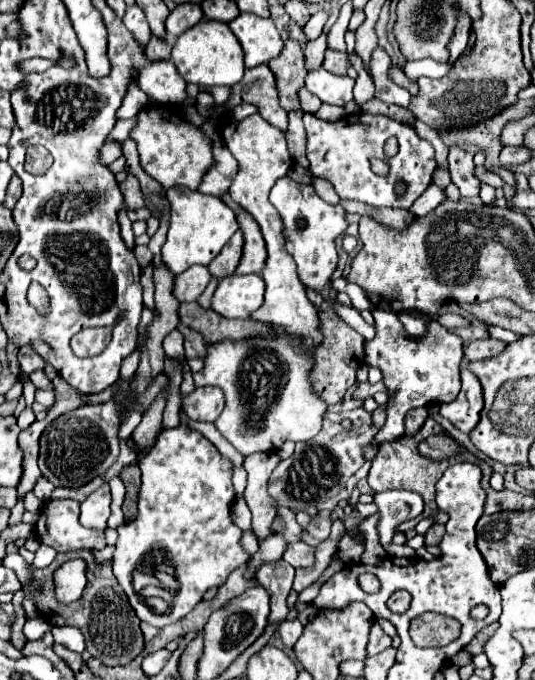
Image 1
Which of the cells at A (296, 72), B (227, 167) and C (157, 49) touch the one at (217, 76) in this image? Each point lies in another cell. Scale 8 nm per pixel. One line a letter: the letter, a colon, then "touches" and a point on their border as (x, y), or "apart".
A: apart
B: apart
C: touches (171, 50)

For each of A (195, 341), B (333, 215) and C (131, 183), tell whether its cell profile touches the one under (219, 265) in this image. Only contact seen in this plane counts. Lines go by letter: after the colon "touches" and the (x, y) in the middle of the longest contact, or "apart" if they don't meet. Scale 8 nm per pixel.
A: apart
B: apart
C: apart

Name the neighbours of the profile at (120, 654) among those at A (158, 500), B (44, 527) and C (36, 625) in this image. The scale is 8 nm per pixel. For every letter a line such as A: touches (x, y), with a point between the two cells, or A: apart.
A: touches (124, 593)
B: touches (82, 549)
C: touches (46, 620)

